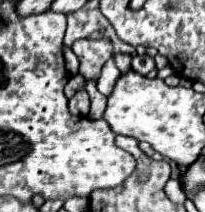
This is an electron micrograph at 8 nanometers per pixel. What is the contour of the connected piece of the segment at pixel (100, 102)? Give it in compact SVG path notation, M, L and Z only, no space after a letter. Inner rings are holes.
M91 80L85 84L85 88L87 88L89 98L91 98L91 112L89 112L89 118L91 118L91 120L99 120L99 118L103 118L103 110L105 110L107 98L97 90L95 82L91 82Z

